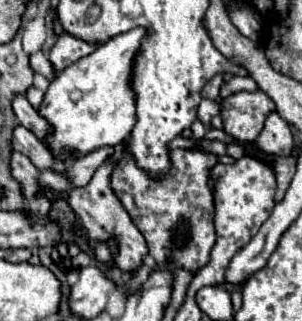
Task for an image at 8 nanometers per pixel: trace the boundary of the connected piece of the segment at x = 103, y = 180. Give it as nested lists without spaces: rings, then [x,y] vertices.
[[[123,144],[115,146],[115,156],[109,158],[107,162],[101,164],[101,168],[93,174],[91,182],[79,190],[71,190],[71,196],[67,196],[73,212],[77,214],[77,218],[81,220],[83,228],[87,230],[89,238],[93,240],[107,240],[109,236],[113,236],[119,244],[119,252],[115,256],[115,264],[123,270],[123,272],[137,272],[143,264],[143,258],[147,256],[147,244],[145,244],[145,238],[143,234],[137,230],[137,226],[131,222],[127,210],[123,210],[119,198],[113,194],[111,190],[111,184],[109,184],[109,178],[111,178],[111,168],[115,166],[115,162],[119,160],[121,152],[123,152]]]

